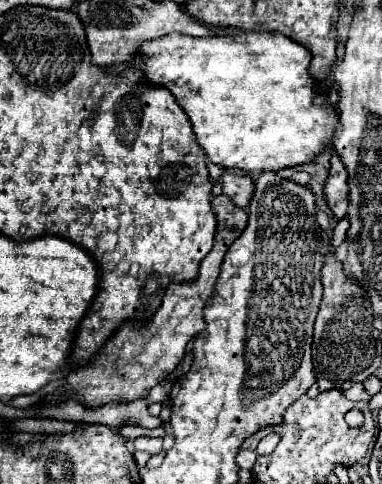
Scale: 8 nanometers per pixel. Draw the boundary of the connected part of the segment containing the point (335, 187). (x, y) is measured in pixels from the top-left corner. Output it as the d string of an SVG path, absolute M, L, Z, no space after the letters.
M336 153L332 155L330 165L332 165L330 175L328 175L326 187L324 187L326 203L336 219L344 219L346 207L348 207L348 183L346 183L348 173L346 173L346 167L342 165L342 161Z

